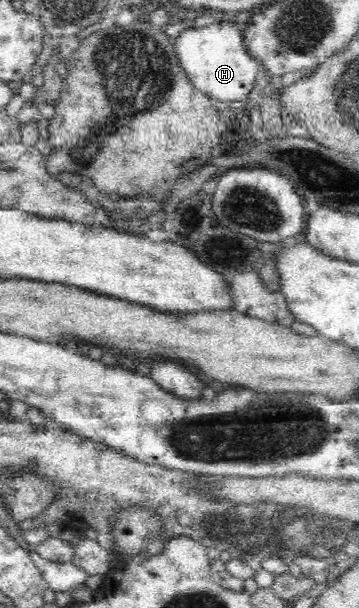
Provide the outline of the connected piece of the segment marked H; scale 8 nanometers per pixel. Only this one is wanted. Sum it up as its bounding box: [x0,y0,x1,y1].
[174,21,259,103]

